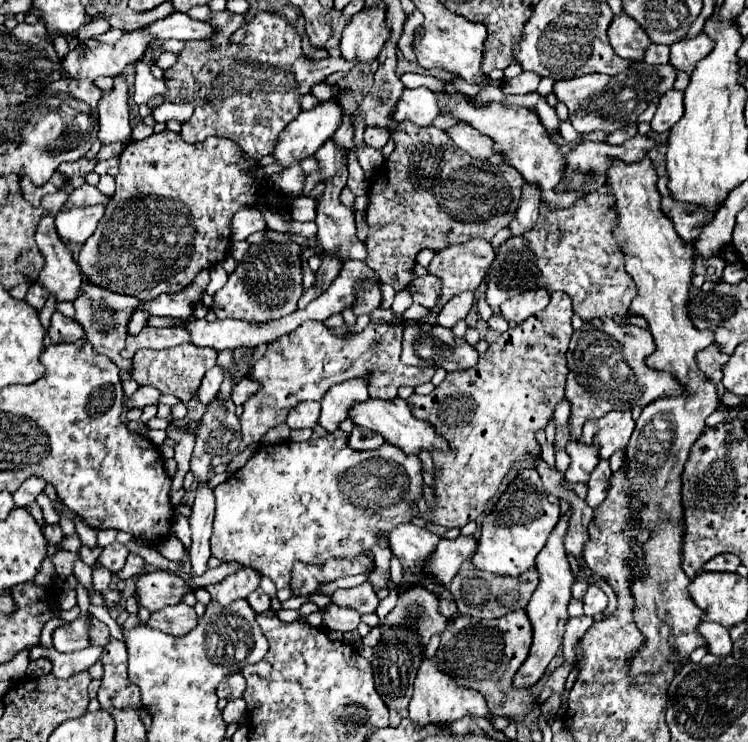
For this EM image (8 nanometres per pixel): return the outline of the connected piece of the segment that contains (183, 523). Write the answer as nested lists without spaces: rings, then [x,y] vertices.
[[[176,516],[173,522],[173,530],[176,537],[183,542],[183,546],[185,546],[185,548],[190,548],[191,530],[189,518],[185,518],[185,516]]]

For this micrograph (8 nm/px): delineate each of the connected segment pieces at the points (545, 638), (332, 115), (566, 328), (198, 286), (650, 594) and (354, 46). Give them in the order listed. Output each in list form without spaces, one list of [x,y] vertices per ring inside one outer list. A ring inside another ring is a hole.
[[[571,508],[569,512],[565,512],[557,524],[557,528],[551,532],[541,556],[537,556],[537,572],[539,572],[539,586],[533,592],[529,604],[527,604],[527,616],[533,624],[533,646],[529,652],[529,658],[523,662],[523,666],[517,670],[513,684],[517,688],[531,688],[547,670],[549,662],[553,660],[553,656],[557,654],[557,650],[563,644],[563,632],[565,632],[565,624],[569,620],[567,614],[567,604],[571,600],[571,586],[575,582],[573,570],[571,570],[571,562],[569,556],[565,552],[565,534],[567,534],[567,524],[569,524],[569,516],[571,516]]]
[[[327,100],[311,110],[303,110],[291,124],[281,132],[275,146],[275,160],[285,168],[295,160],[303,160],[321,148],[325,140],[343,124],[343,108],[339,100]]]
[[[553,292],[551,302],[545,310],[503,332],[489,346],[489,350],[479,356],[479,362],[473,368],[451,372],[429,396],[413,394],[407,400],[413,416],[419,420],[429,420],[435,426],[435,430],[449,440],[451,446],[451,452],[433,452],[437,508],[433,510],[433,514],[425,514],[427,520],[433,520],[447,528],[465,526],[469,520],[475,520],[485,512],[489,502],[497,496],[503,478],[515,464],[533,464],[533,456],[529,456],[529,452],[537,452],[537,456],[541,456],[541,446],[535,434],[539,430],[545,430],[545,426],[553,418],[555,406],[563,400],[567,378],[565,354],[573,334],[571,318],[573,304],[569,296],[565,292]]]
[[[201,270],[193,284],[189,284],[189,288],[183,288],[181,292],[175,294],[165,294],[159,296],[153,302],[141,302],[139,308],[149,312],[151,316],[175,316],[175,318],[191,318],[195,312],[195,306],[201,304],[205,290],[209,286],[209,272]]]
[[[645,156],[641,162],[623,162],[623,160],[609,160],[609,184],[615,202],[611,204],[611,210],[617,214],[617,226],[615,226],[615,238],[625,254],[627,272],[637,284],[637,298],[633,300],[629,308],[629,316],[623,316],[621,320],[631,318],[633,314],[639,314],[647,320],[651,334],[655,338],[655,352],[645,358],[645,364],[649,368],[659,372],[669,372],[675,376],[679,384],[683,384],[685,392],[681,396],[669,396],[655,400],[653,404],[647,404],[637,418],[635,432],[625,448],[625,468],[627,476],[635,474],[637,480],[631,486],[629,496],[629,510],[631,514],[639,516],[639,528],[649,530],[649,538],[645,542],[631,544],[631,556],[629,556],[629,568],[631,568],[631,596],[633,596],[633,618],[641,634],[645,636],[645,642],[635,652],[635,656],[629,660],[629,674],[631,678],[637,678],[641,674],[655,676],[665,664],[671,664],[679,658],[689,658],[691,652],[699,646],[703,646],[703,638],[697,634],[697,624],[701,622],[701,612],[689,598],[687,586],[691,578],[681,568],[681,548],[683,548],[683,534],[685,534],[685,512],[681,504],[681,472],[685,468],[685,460],[689,458],[689,452],[693,444],[697,442],[697,436],[705,432],[705,420],[717,410],[719,406],[719,392],[717,386],[707,380],[707,376],[697,368],[697,354],[713,344],[713,332],[697,332],[693,328],[693,322],[689,320],[689,288],[693,286],[693,264],[695,264],[695,248],[689,242],[683,242],[681,236],[677,236],[673,222],[661,212],[661,194],[657,190],[657,172],[649,156]],[[641,548],[643,554],[637,556],[635,550]]]
[[[377,4],[377,8],[361,10],[343,30],[343,38],[339,44],[341,56],[345,60],[357,62],[373,62],[385,40],[389,38],[389,30],[385,26],[385,4]]]

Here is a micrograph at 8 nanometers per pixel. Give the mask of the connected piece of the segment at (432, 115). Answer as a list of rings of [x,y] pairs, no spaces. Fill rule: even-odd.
[[[415,88],[403,92],[393,118],[397,122],[411,120],[417,126],[431,126],[439,114],[441,110],[437,104],[437,96],[429,88]]]

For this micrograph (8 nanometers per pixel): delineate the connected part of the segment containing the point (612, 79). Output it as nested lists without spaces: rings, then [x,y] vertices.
[[[633,62],[631,68],[617,76],[589,74],[573,80],[559,80],[555,82],[555,96],[557,100],[567,104],[569,120],[577,132],[587,134],[593,130],[603,130],[605,134],[609,134],[641,116],[653,102],[653,98],[659,98],[665,92],[673,90],[675,80],[677,70],[671,64],[651,66],[645,62]]]

